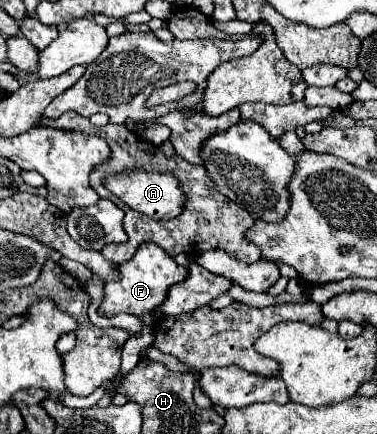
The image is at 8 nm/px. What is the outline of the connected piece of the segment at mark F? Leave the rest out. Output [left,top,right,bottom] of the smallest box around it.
[99,243,189,317]

